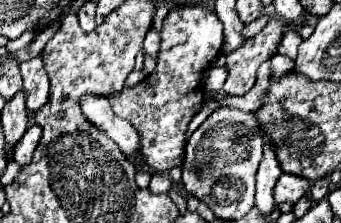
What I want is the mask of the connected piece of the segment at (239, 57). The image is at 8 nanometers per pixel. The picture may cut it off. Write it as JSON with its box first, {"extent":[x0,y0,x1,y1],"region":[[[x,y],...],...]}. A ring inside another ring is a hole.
{"extent":[224,17,284,95],"region":[[[270,17],[268,25],[252,39],[248,39],[240,49],[226,55],[226,67],[230,75],[224,83],[224,93],[244,95],[254,87],[258,67],[276,55],[276,47],[284,35],[284,21]]]}

